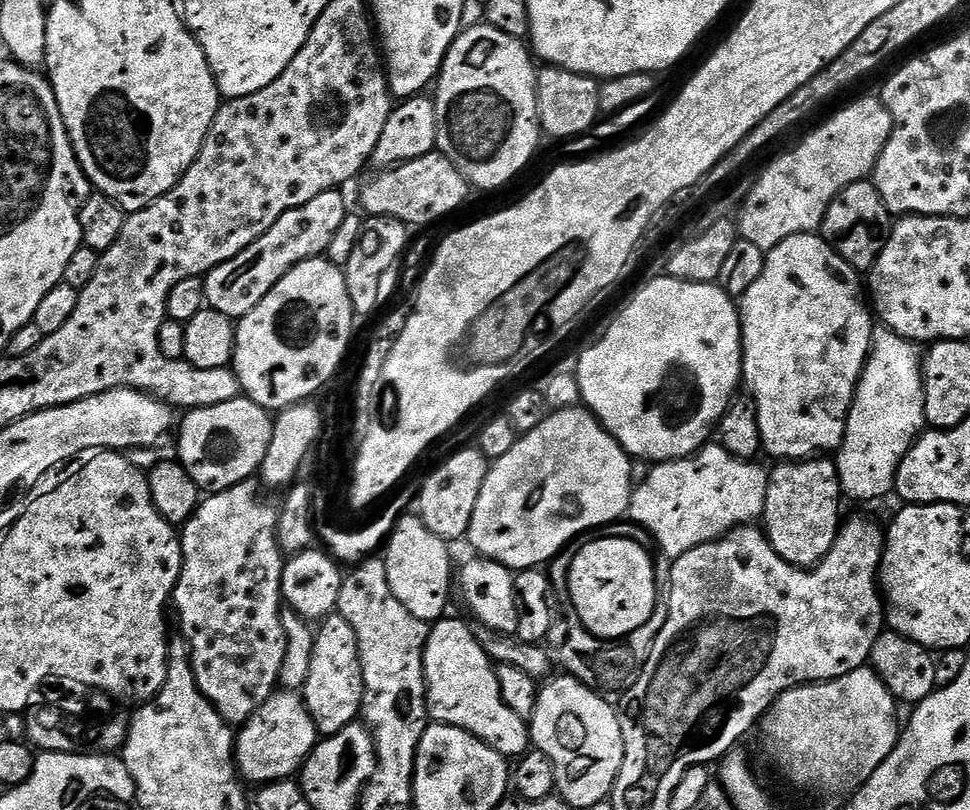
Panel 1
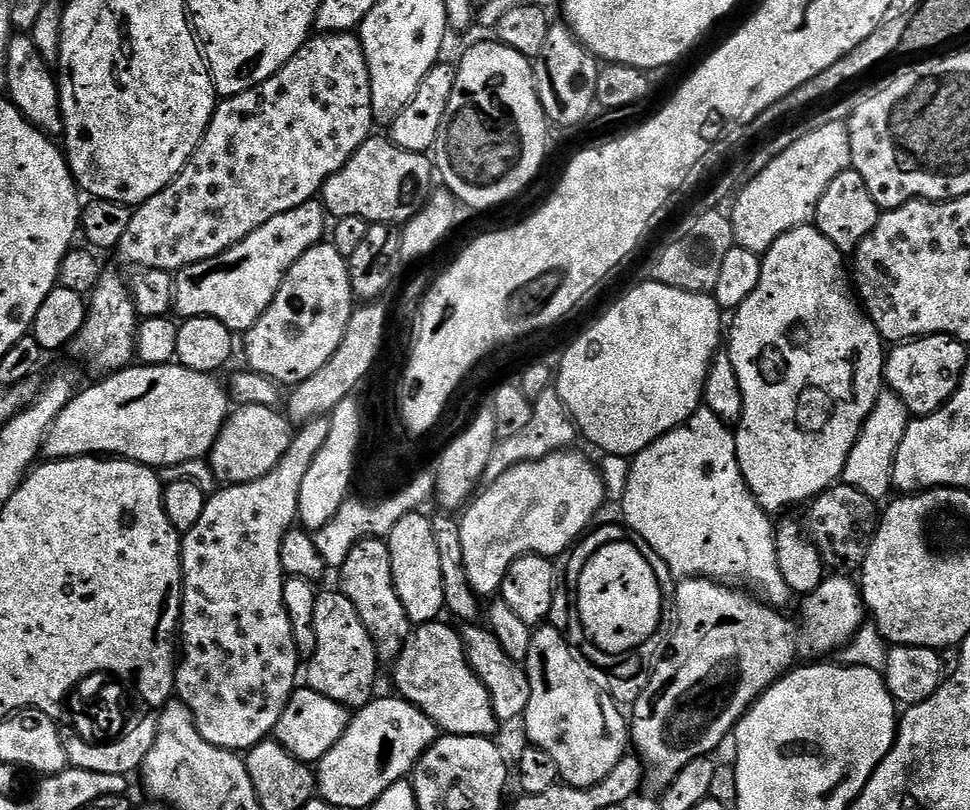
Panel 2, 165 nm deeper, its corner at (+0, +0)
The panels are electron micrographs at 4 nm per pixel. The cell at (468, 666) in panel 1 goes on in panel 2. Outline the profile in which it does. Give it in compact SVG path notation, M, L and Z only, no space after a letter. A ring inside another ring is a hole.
M440 623L419 625L405 642L404 649L394 661L396 669L392 672L392 680L396 683L397 690L395 689L395 691L403 699L410 701L417 708L421 708L434 721L441 733L454 736L495 737L498 721L492 709L490 694L482 686L480 679L476 677L472 672L472 667L468 664L468 655L464 653L461 633L455 632L448 624Z

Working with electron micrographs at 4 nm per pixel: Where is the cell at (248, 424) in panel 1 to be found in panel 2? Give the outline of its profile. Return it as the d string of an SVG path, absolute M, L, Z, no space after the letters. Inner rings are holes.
M249 404L237 407L225 420L224 428L212 447L210 465L213 474L224 486L254 482L270 474L270 470L278 466L282 454L286 454L290 446L293 435L293 425L283 411Z

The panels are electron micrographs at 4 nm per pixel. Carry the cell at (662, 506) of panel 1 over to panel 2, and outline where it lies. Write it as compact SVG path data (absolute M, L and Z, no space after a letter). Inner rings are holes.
M706 406L694 413L685 424L659 436L648 448L636 453L626 472L624 492L624 520L635 535L646 539L661 555L671 575L676 578L703 578L739 585L739 580L749 580L763 603L776 610L784 610L794 593L786 586L782 570L778 566L774 520L761 508L742 478L736 453L736 434L729 425L717 418Z

